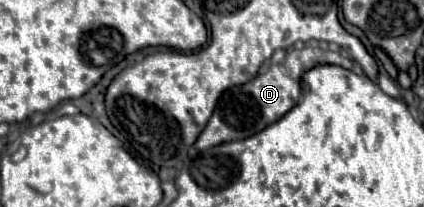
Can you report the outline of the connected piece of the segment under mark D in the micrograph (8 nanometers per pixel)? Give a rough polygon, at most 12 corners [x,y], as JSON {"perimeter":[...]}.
{"perimeter":[[290,50],[254,80],[226,90],[194,146],[248,138],[290,112],[302,74],[352,60]]}

